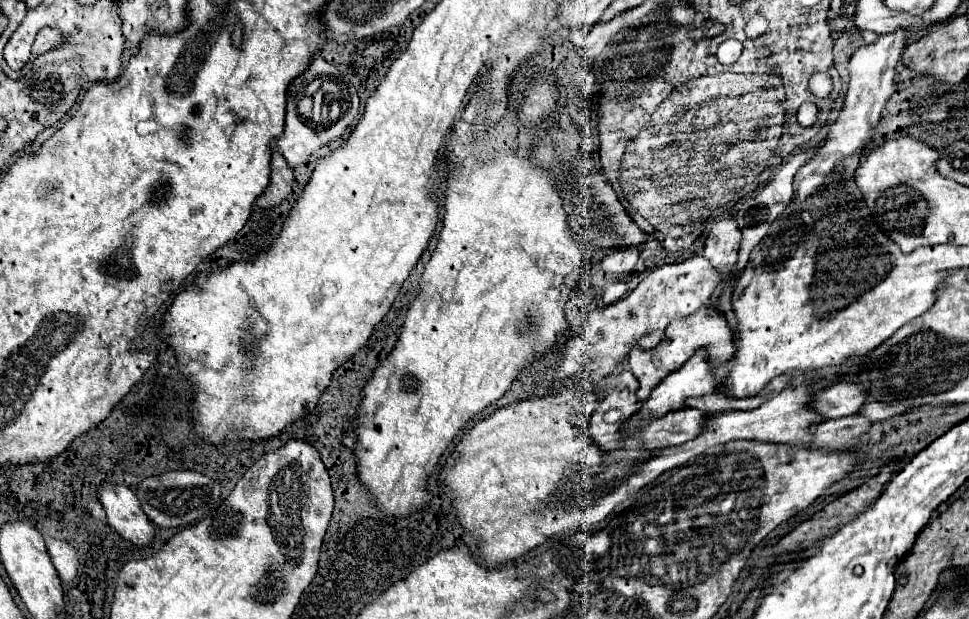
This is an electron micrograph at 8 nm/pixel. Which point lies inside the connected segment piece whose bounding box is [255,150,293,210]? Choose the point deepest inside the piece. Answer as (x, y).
(281, 175)

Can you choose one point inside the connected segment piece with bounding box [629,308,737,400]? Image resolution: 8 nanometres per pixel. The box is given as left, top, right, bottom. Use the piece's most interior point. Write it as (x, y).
(707, 330)

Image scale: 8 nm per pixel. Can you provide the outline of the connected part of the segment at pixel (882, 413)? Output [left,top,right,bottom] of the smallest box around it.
[858,402,912,421]

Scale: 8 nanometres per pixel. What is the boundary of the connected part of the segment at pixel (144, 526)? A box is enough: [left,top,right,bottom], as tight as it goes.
[99,484,155,546]

